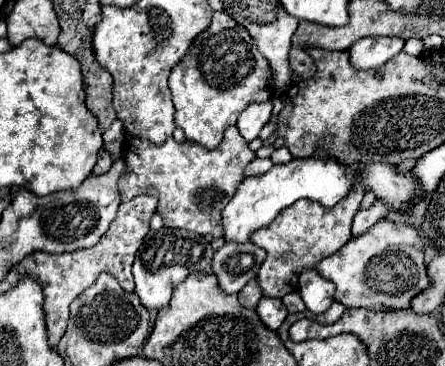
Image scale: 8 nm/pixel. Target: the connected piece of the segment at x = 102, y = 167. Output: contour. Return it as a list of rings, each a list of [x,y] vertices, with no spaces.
[[[101,147],[101,149],[99,149],[99,159],[97,159],[97,165],[95,165],[93,173],[95,173],[95,175],[99,175],[99,173],[105,173],[107,169],[111,169],[111,165],[113,165],[113,161],[111,161],[111,155],[107,153],[107,149],[105,149],[105,147]]]

